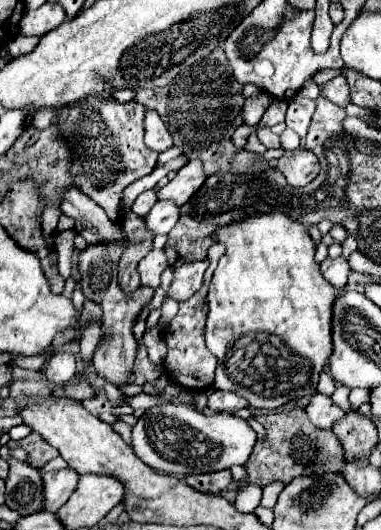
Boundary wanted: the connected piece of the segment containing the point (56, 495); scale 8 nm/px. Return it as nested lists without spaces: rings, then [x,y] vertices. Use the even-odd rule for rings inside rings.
[[[63,468],[47,472],[43,480],[45,480],[45,510],[57,512],[75,492],[79,474],[73,468]]]

